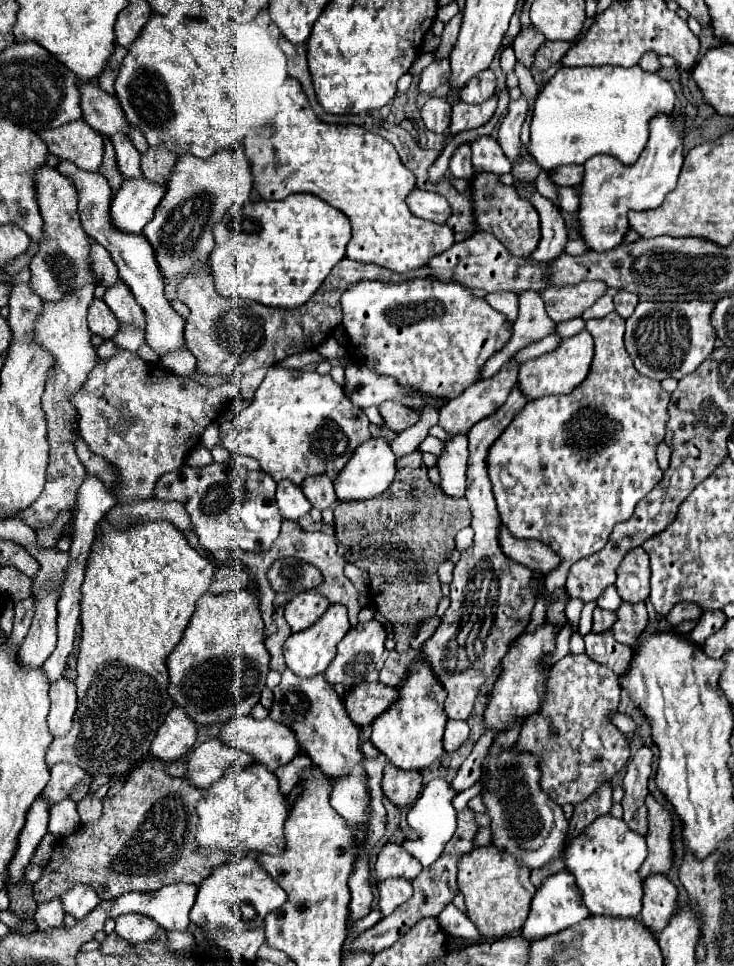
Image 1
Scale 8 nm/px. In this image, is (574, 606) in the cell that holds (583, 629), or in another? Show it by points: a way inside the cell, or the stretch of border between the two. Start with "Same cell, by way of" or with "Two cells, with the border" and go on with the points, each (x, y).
Two cells, with the border (578, 632), (581, 612), (585, 604)

